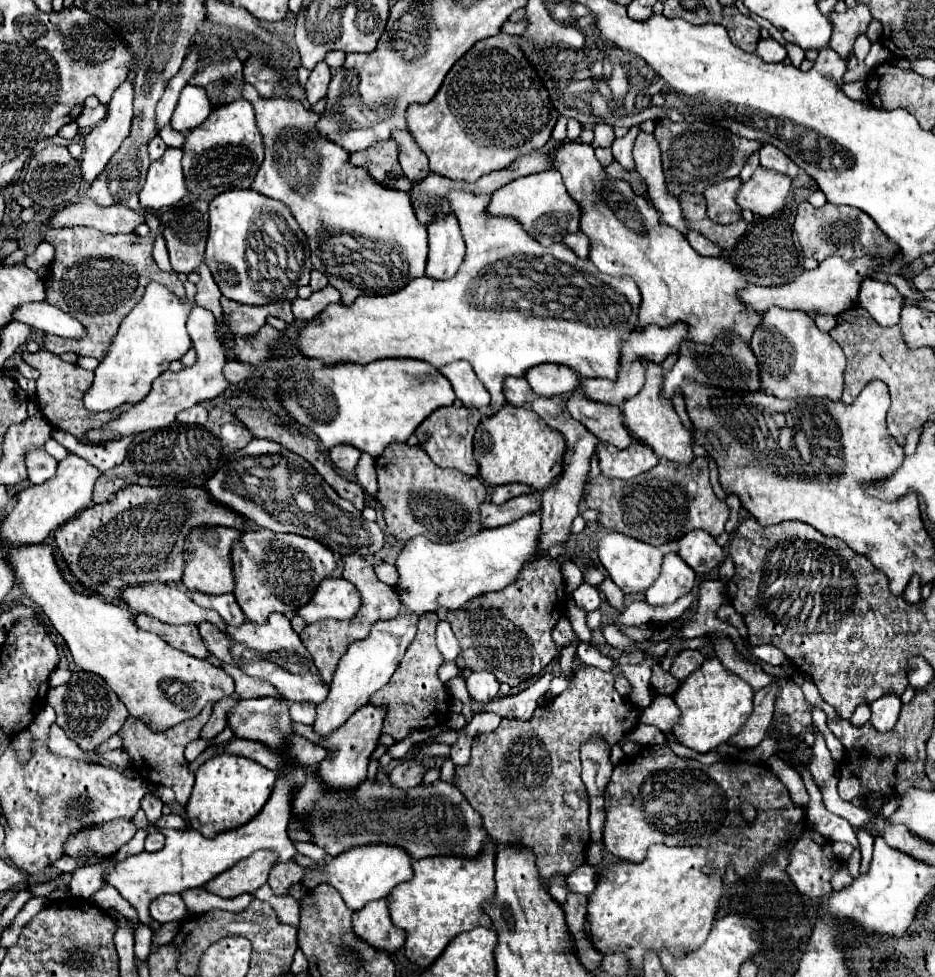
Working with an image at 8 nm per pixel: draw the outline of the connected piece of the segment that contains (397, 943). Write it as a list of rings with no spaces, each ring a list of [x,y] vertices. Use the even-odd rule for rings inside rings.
[[[387,898],[375,900],[363,910],[357,910],[353,914],[353,930],[373,948],[381,948],[393,954],[405,944],[405,932],[401,928],[395,928],[395,924],[391,922],[387,902]]]

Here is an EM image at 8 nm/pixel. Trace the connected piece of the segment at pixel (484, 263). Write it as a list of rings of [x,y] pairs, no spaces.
[[[451,190],[447,200],[467,244],[467,254],[457,274],[449,280],[421,276],[389,296],[359,296],[351,306],[329,306],[319,318],[303,326],[297,342],[299,350],[325,364],[369,364],[379,358],[419,358],[439,368],[455,360],[467,360],[491,394],[493,414],[505,404],[503,380],[509,376],[525,376],[531,366],[543,362],[565,364],[581,378],[615,380],[623,338],[637,326],[637,310],[641,304],[637,284],[627,276],[599,272],[591,260],[579,258],[565,244],[543,246],[535,242],[535,238],[527,236],[527,230],[523,230],[517,218],[489,214],[487,206],[491,194]]]

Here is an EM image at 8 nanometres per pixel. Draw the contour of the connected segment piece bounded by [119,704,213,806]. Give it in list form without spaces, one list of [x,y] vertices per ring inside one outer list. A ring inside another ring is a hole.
[[[207,704],[199,716],[185,720],[165,732],[151,732],[151,728],[147,724],[143,724],[143,720],[131,718],[131,716],[125,720],[123,728],[119,730],[119,736],[123,740],[123,750],[131,756],[131,764],[139,772],[139,776],[143,780],[147,780],[149,784],[171,788],[175,792],[175,800],[181,806],[187,804],[187,800],[191,796],[191,788],[193,788],[193,772],[189,770],[189,762],[185,760],[183,750],[189,742],[193,742],[201,736],[201,730],[209,720],[211,710],[213,710],[213,704]]]

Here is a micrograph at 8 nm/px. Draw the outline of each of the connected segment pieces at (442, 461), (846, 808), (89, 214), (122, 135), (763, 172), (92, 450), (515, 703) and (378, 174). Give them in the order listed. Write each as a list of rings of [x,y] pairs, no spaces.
[[[443,406],[437,408],[431,416],[427,416],[419,428],[415,430],[415,436],[419,438],[419,446],[429,454],[429,458],[443,466],[443,468],[455,468],[463,474],[477,476],[479,464],[473,458],[473,434],[481,422],[481,412],[477,408],[455,408],[455,406]]]
[[[815,732],[817,742],[813,746],[813,754],[809,760],[809,772],[815,780],[815,784],[819,786],[821,794],[823,794],[823,804],[829,812],[845,818],[851,824],[863,824],[863,822],[873,822],[875,828],[879,832],[885,830],[885,820],[883,818],[875,818],[875,816],[865,816],[865,808],[857,808],[845,800],[841,800],[841,796],[837,794],[837,782],[839,782],[839,764],[831,758],[831,752],[825,746],[825,740],[821,736],[821,732]]]
[[[85,200],[81,204],[71,204],[69,208],[55,214],[49,220],[55,228],[65,226],[89,226],[107,234],[127,234],[133,232],[139,224],[145,224],[145,218],[151,214],[147,208],[131,210],[127,206],[107,206],[99,208],[97,204]]]
[[[127,78],[113,94],[111,102],[109,102],[109,112],[107,112],[107,118],[103,122],[99,122],[99,126],[95,126],[87,136],[85,136],[85,154],[83,154],[83,160],[81,160],[81,172],[83,172],[83,178],[87,182],[93,182],[101,170],[105,168],[105,164],[109,162],[109,158],[119,150],[119,146],[123,144],[123,140],[127,138],[127,134],[131,134],[131,122],[133,122],[133,100],[135,100],[135,90],[133,90],[133,80]]]
[[[759,166],[755,174],[741,186],[737,204],[759,216],[771,216],[785,206],[787,194],[791,190],[791,178],[775,170]]]
[[[53,430],[53,438],[59,444],[63,444],[69,452],[83,456],[89,464],[99,468],[99,472],[107,472],[107,470],[119,466],[125,458],[127,446],[135,440],[135,436],[131,436],[131,438],[121,438],[121,440],[111,442],[111,444],[103,444],[103,446],[87,446],[87,444],[79,442],[75,436],[65,434],[61,430]]]
[[[551,674],[541,676],[535,684],[531,684],[527,690],[515,694],[515,696],[505,696],[505,698],[495,698],[493,702],[479,706],[479,712],[495,712],[503,718],[519,718],[519,720],[531,720],[535,708],[539,706],[539,698],[545,696],[547,686],[551,682]]]
[[[379,142],[363,152],[353,152],[349,156],[349,162],[353,166],[365,168],[375,182],[381,186],[387,186],[391,190],[411,192],[413,182],[403,174],[399,166],[399,146],[397,142]]]

